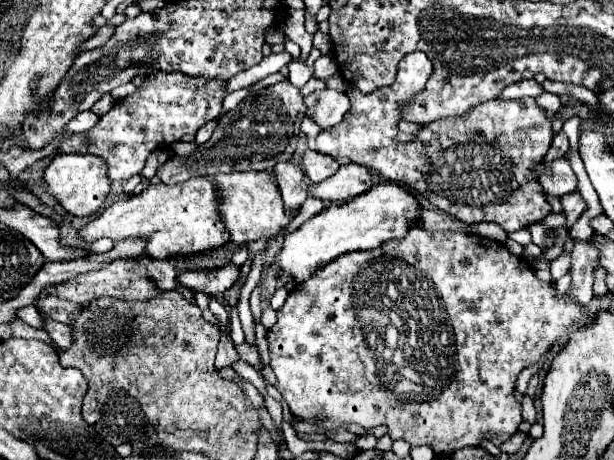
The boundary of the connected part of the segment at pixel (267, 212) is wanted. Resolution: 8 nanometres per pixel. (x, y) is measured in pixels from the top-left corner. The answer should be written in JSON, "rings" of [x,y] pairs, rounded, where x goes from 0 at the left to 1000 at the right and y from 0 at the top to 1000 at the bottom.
{"rings":[[[399,372],[399,376],[363,376],[353,385],[344,385],[357,402],[360,415],[360,467],[366,480],[366,493],[383,528],[406,528],[419,520],[441,520],[454,502],[461,502],[471,480],[487,463],[487,454],[474,459],[461,446],[458,420],[451,398],[445,393],[438,372]]]}

